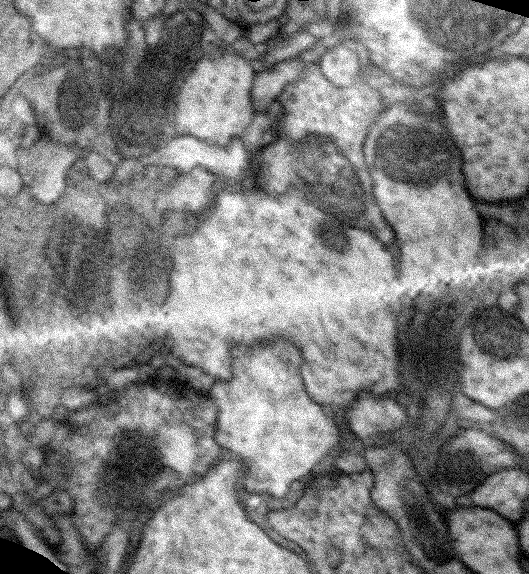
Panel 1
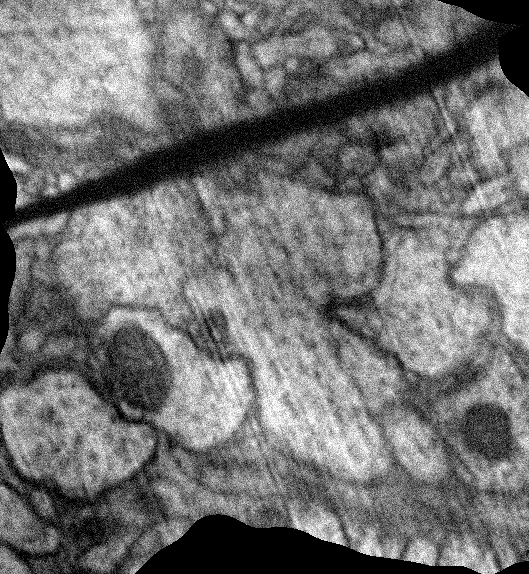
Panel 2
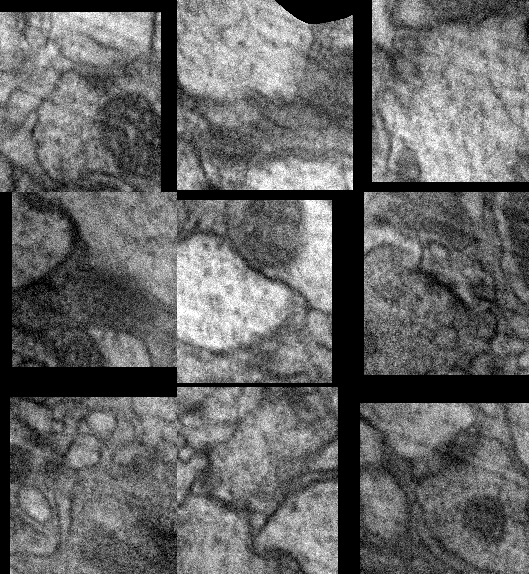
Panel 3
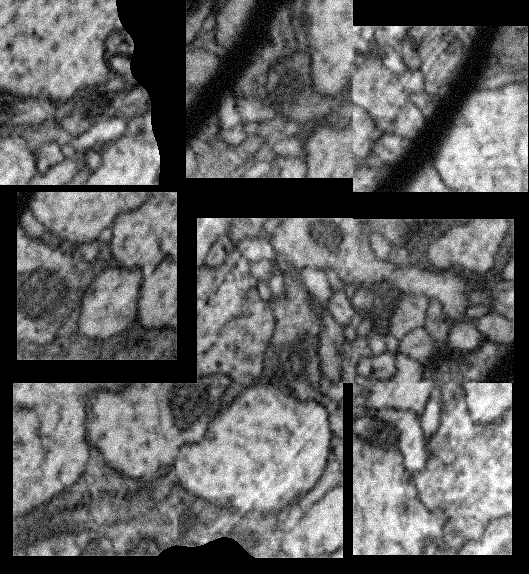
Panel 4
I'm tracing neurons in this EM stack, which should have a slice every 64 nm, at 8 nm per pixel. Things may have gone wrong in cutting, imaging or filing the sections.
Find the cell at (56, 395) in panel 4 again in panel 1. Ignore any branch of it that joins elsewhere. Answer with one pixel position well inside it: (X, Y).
(258, 268)

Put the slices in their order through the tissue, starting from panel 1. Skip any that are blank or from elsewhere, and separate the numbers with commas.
1, 3, 2, 4

